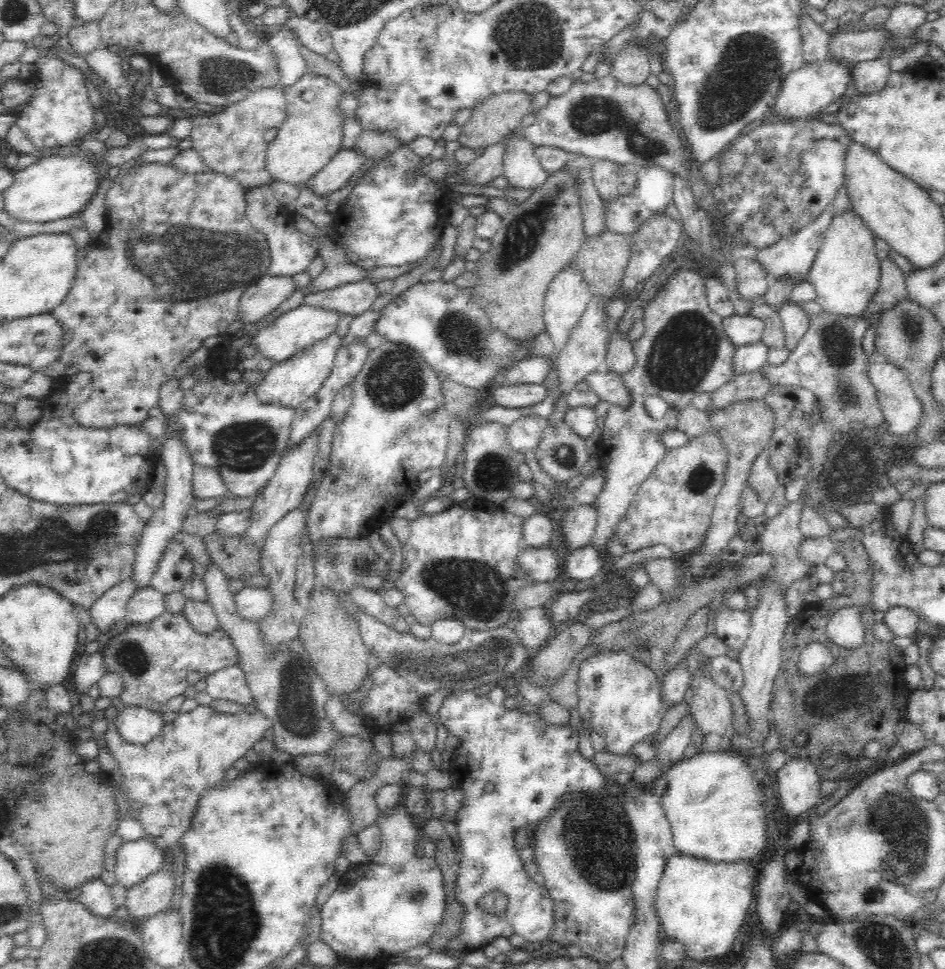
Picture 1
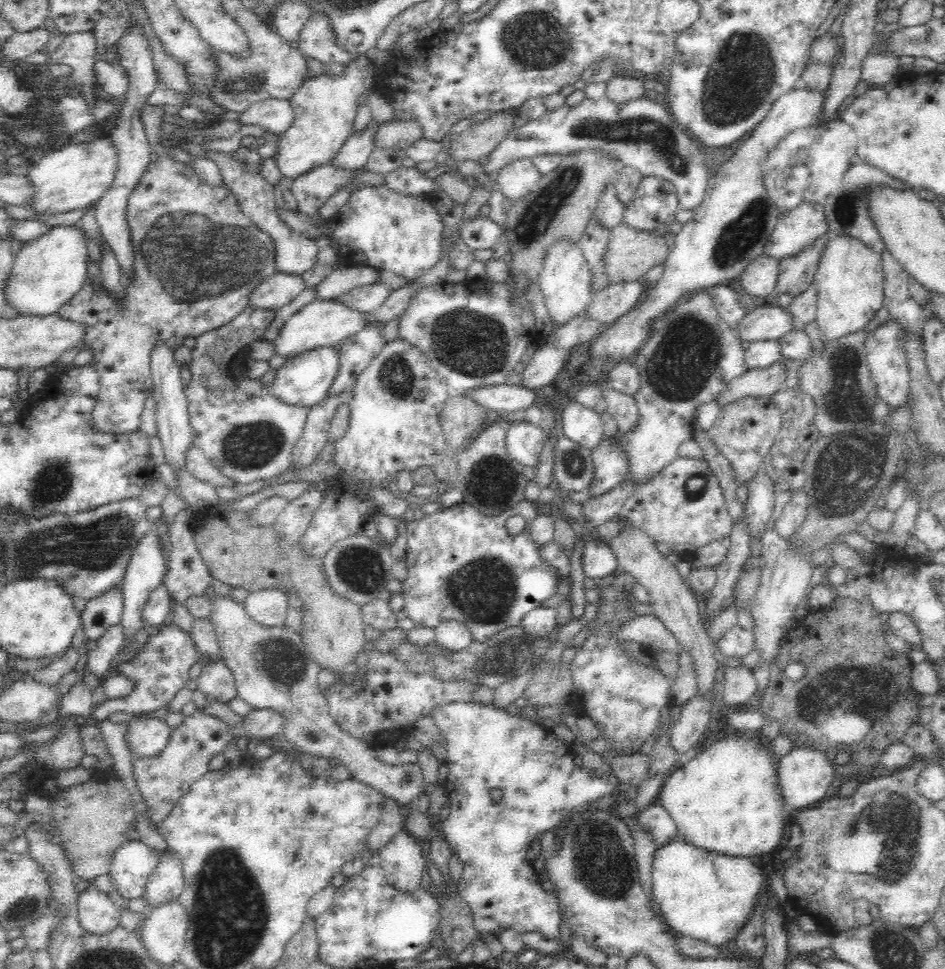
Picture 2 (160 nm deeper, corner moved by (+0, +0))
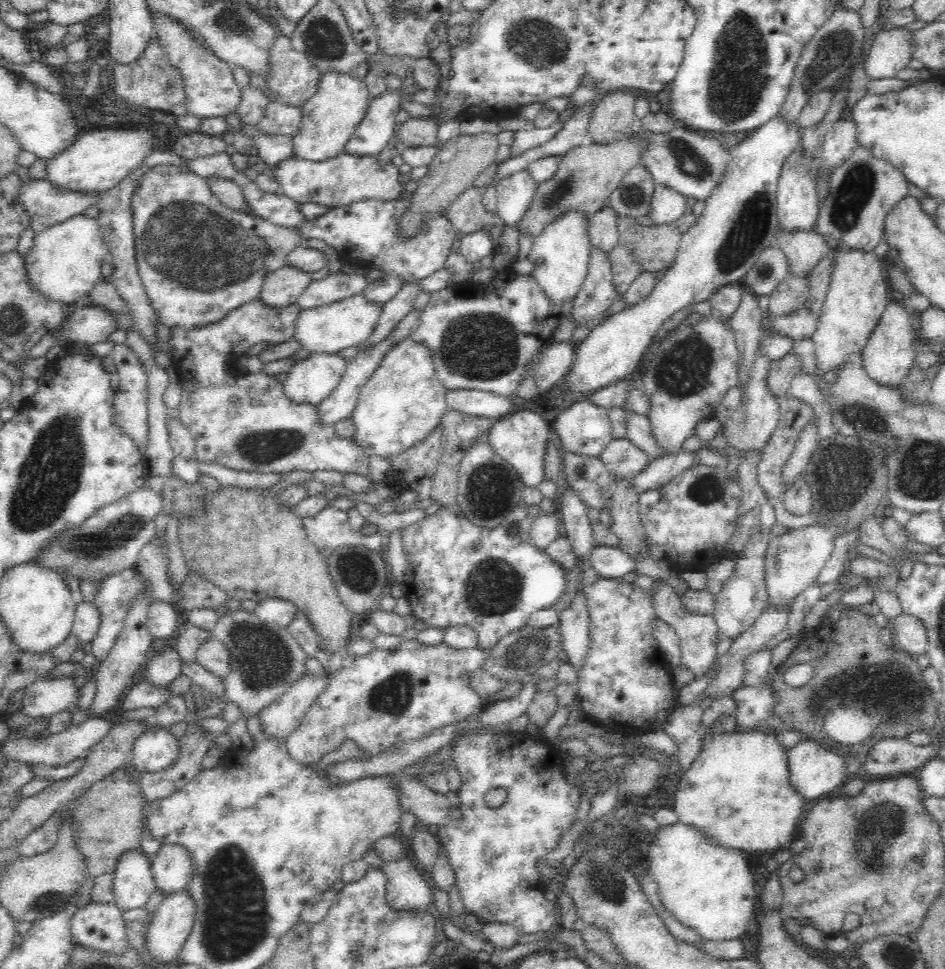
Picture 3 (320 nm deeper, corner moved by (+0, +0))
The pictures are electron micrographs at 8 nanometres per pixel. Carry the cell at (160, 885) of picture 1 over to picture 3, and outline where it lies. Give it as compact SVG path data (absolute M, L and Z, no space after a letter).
M164 844L151 860L151 874L155 887L166 897L188 889L194 868L186 849Z

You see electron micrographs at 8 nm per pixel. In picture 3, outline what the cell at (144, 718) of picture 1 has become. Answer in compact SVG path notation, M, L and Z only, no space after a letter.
M152 727L135 736L130 762L140 773L166 768L177 755L178 739L167 727Z

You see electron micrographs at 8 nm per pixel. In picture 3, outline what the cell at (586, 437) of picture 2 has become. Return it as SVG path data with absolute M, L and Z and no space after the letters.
M588 400L574 402L556 416L554 429L564 452L599 457L613 439L612 415Z

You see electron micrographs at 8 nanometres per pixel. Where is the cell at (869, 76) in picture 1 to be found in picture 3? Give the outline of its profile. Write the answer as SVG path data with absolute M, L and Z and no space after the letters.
M892 28L875 34L863 68L867 79L894 78L911 60L911 31Z

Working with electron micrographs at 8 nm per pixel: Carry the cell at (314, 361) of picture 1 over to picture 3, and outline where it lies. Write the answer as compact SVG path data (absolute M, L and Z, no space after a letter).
M312 353L285 372L282 391L292 403L316 406L334 391L347 368L348 362L337 353Z

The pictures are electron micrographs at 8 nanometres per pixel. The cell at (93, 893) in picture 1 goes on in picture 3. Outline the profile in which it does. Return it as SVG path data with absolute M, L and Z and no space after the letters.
M91 900L77 908L72 917L72 941L114 953L124 950L128 940L122 914L114 902Z

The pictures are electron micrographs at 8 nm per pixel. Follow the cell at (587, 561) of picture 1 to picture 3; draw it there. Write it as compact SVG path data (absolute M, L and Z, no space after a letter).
M596 544L592 547L589 559L599 578L620 579L635 570L631 557L612 545Z

